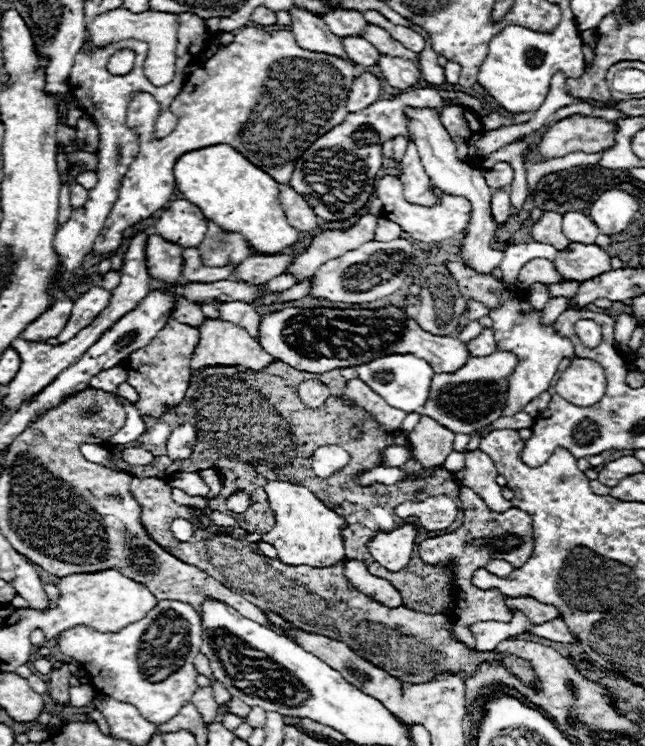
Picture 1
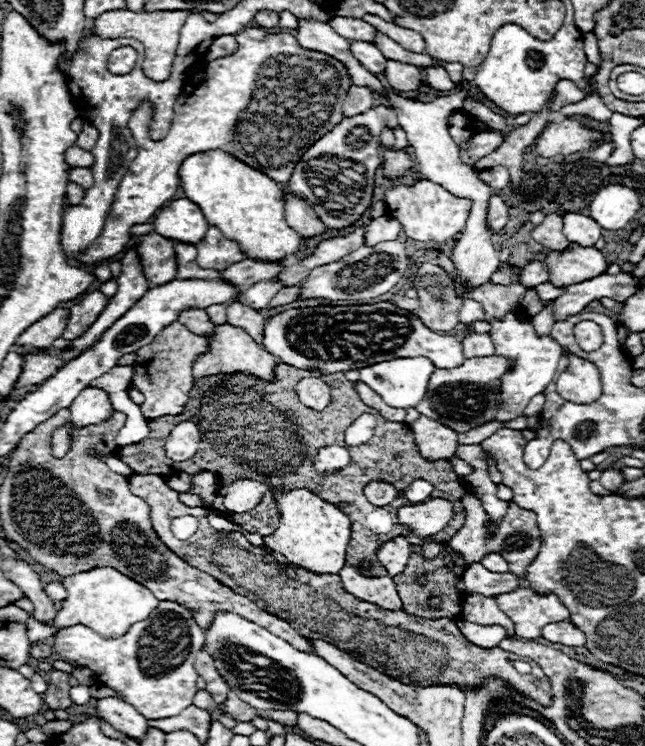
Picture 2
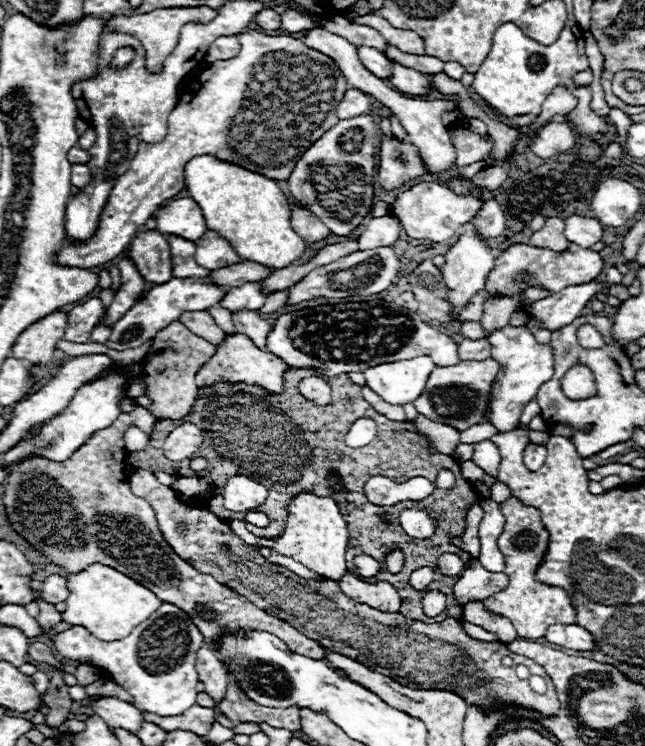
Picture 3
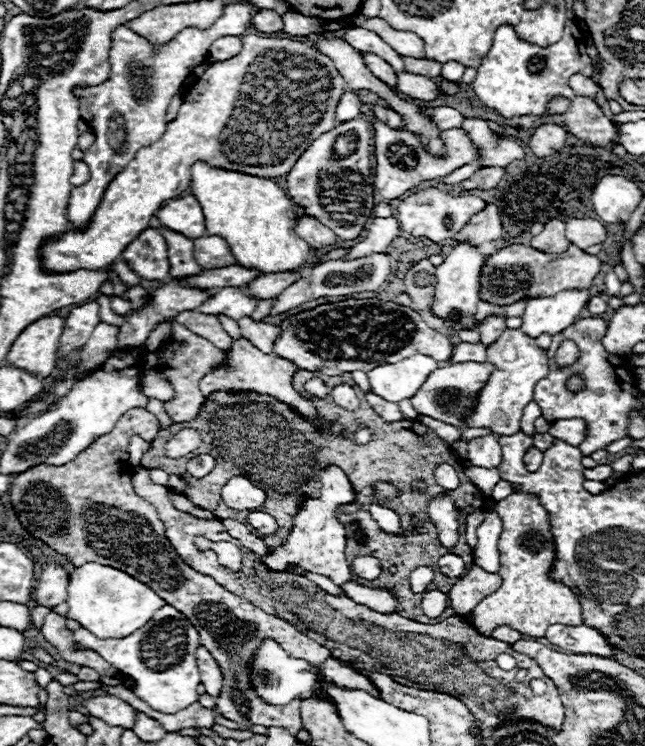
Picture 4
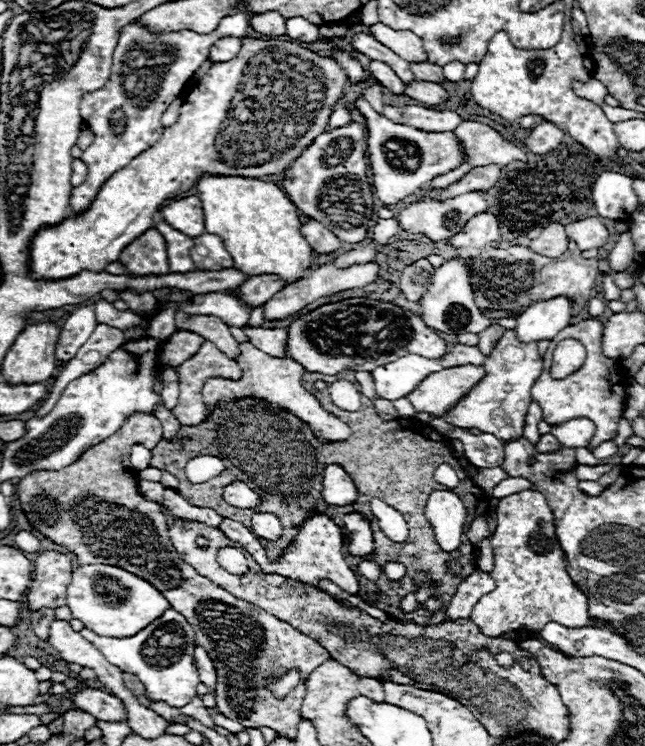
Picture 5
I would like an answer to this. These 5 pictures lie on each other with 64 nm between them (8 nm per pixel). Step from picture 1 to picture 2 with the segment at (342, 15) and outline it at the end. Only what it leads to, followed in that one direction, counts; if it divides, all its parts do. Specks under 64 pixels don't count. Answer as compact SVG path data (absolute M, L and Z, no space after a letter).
M332 16L328 24L330 28L334 28L334 32L338 32L340 36L346 36L346 40L370 40L372 42L374 38L374 28L360 18Z

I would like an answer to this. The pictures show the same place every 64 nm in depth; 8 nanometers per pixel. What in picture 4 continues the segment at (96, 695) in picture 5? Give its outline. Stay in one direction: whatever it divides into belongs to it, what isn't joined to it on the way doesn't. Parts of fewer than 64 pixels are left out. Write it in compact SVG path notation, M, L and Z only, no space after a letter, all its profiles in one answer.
M102 694L102 696L90 698L84 706L88 708L92 716L104 720L110 726L120 726L120 728L130 730L136 722L136 710L116 696Z

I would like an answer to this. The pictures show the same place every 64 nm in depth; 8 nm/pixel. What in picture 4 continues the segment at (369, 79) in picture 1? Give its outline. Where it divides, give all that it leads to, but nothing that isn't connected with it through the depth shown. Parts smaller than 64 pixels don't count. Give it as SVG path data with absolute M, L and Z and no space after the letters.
M344 92L340 102L338 102L338 108L336 108L336 120L338 122L346 122L346 120L352 120L352 118L358 118L362 116L362 108L366 104L356 96L356 92Z

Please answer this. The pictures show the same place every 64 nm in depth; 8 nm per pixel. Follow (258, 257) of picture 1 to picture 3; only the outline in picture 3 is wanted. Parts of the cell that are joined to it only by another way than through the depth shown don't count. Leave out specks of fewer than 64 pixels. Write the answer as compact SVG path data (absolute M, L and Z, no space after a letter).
M250 260L246 262L238 262L238 264L232 264L230 268L218 268L218 272L212 272L210 282L218 284L218 286L242 286L246 282L260 282L264 278L268 278L274 270L262 266L262 264L254 264Z

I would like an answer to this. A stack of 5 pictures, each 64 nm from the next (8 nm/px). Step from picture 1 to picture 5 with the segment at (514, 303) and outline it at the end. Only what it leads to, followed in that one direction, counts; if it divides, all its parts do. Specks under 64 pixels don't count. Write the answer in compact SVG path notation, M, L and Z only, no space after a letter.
M506 330L504 336L494 346L494 350L486 356L484 380L480 380L470 390L470 394L466 396L466 400L462 400L462 404L456 404L448 412L446 422L458 428L468 428L468 430L478 428L482 432L490 432L502 442L522 436L524 416L528 412L528 404L532 402L530 388L544 370L542 362L544 360L538 354L536 342L520 342L514 330Z

